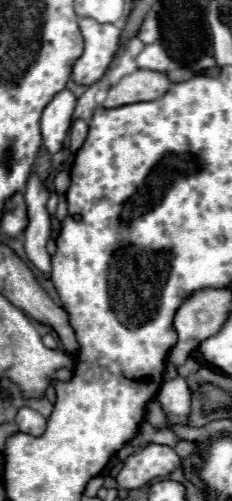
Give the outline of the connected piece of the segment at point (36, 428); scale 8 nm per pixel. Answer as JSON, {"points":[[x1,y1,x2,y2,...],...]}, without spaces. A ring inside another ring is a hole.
{"points":[[20,408,18,416,16,416,16,424,18,424,20,432,32,434,32,436,40,436,46,430,46,418,32,408]]}

